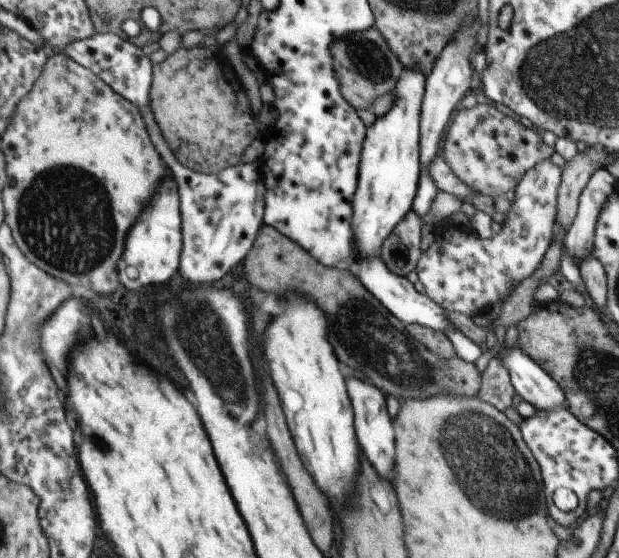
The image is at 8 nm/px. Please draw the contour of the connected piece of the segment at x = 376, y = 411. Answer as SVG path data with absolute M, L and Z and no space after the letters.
M347 375L347 390L351 402L355 402L355 434L358 435L359 446L363 446L363 454L375 466L377 474L387 474L393 468L394 428L391 428L389 414L385 410L385 398L378 387L365 384L353 376Z

